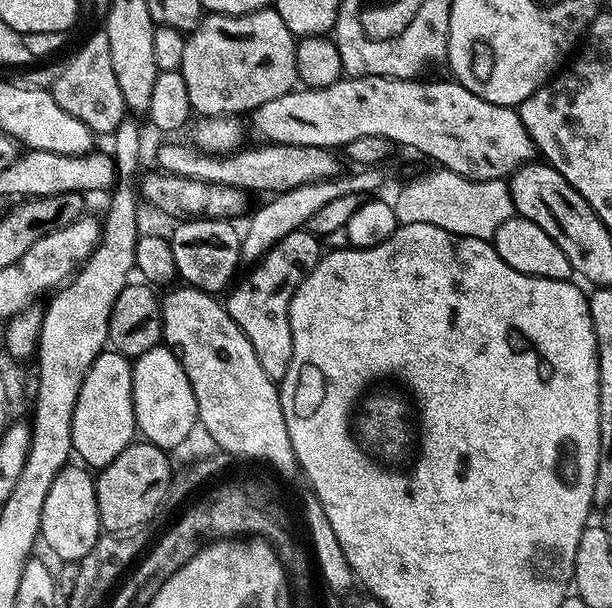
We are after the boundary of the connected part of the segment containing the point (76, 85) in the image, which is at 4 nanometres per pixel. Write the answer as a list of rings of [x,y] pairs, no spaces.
[[[102,30],[96,33],[76,52],[76,57],[60,72],[60,77],[50,84],[54,102],[74,114],[78,122],[86,122],[93,134],[111,134],[126,118],[122,90],[118,90],[118,78],[114,78],[114,65],[110,63],[110,42]]]

